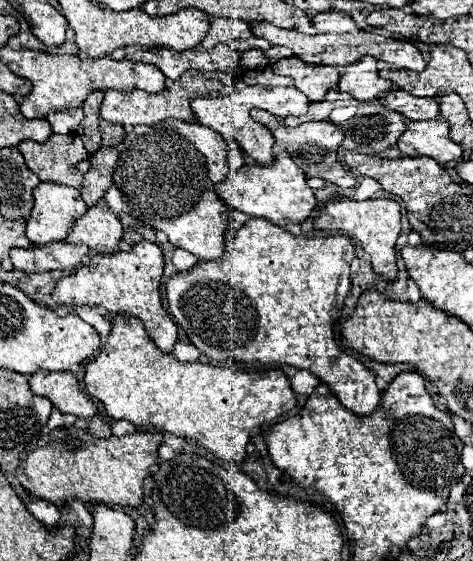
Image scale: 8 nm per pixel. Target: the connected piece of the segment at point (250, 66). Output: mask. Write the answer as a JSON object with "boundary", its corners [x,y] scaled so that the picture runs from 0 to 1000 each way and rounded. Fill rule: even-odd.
{"boundary":[[[520,89],[512,93],[512,111],[520,125],[545,125],[545,121],[562,121],[571,114],[571,103],[554,89]]]}

